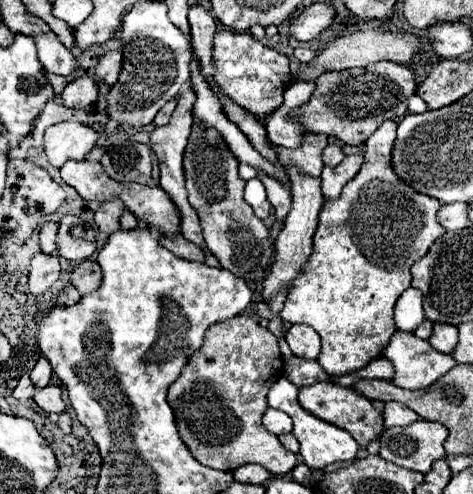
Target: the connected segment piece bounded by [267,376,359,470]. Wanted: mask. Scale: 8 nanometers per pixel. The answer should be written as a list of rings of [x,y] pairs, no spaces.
[[[285,376],[279,380],[279,398],[269,398],[267,394],[267,406],[269,408],[275,408],[275,410],[283,410],[285,414],[291,416],[293,420],[293,434],[295,438],[299,440],[301,444],[301,450],[299,454],[303,456],[303,462],[313,468],[313,470],[323,470],[325,466],[329,464],[335,464],[335,462],[349,462],[355,458],[357,450],[359,450],[359,444],[341,428],[335,428],[331,424],[325,424],[323,420],[311,416],[309,412],[305,412],[299,402],[297,402],[297,392],[299,388],[295,384],[291,384]]]

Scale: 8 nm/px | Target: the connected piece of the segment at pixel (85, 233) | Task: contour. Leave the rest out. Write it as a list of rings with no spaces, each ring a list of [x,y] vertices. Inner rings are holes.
[[[63,216],[57,232],[57,252],[73,264],[87,260],[95,252],[95,234],[77,216]]]

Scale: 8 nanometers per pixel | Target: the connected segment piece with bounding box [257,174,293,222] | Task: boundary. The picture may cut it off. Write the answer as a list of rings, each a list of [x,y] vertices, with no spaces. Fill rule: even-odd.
[[[257,174],[257,176],[265,184],[265,188],[267,188],[267,200],[275,208],[277,222],[285,222],[285,218],[287,218],[287,214],[291,210],[291,204],[293,204],[291,192],[283,184],[279,184],[275,178],[267,178],[265,174]]]

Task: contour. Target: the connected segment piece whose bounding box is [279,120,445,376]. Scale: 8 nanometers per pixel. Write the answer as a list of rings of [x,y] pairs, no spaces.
[[[385,120],[381,128],[365,142],[365,162],[357,176],[345,184],[337,200],[325,200],[313,238],[313,254],[303,272],[295,278],[279,314],[281,320],[291,324],[307,324],[321,336],[321,354],[317,360],[323,370],[333,376],[357,372],[371,360],[383,356],[387,340],[397,330],[393,306],[411,286],[411,266],[429,252],[431,244],[439,236],[445,234],[445,228],[437,222],[437,210],[441,204],[409,188],[391,168],[395,130],[397,122]]]

